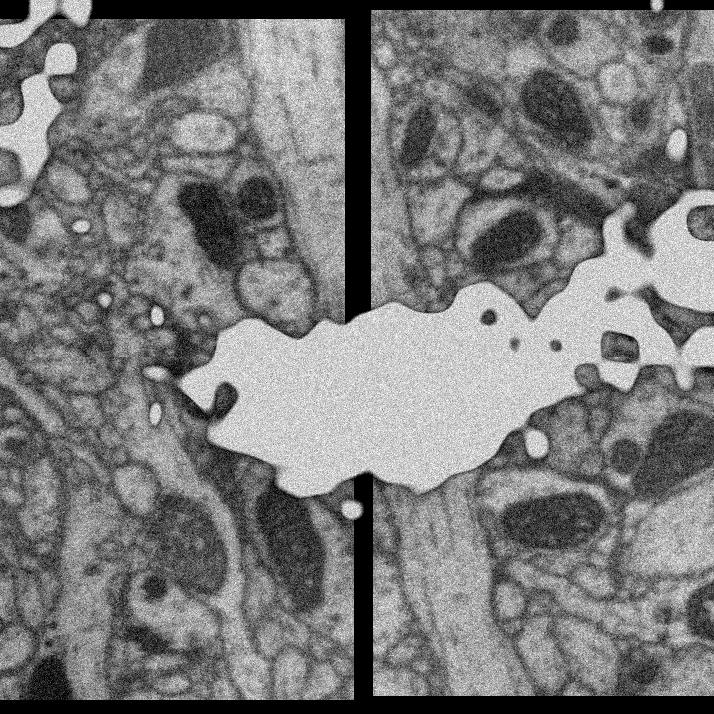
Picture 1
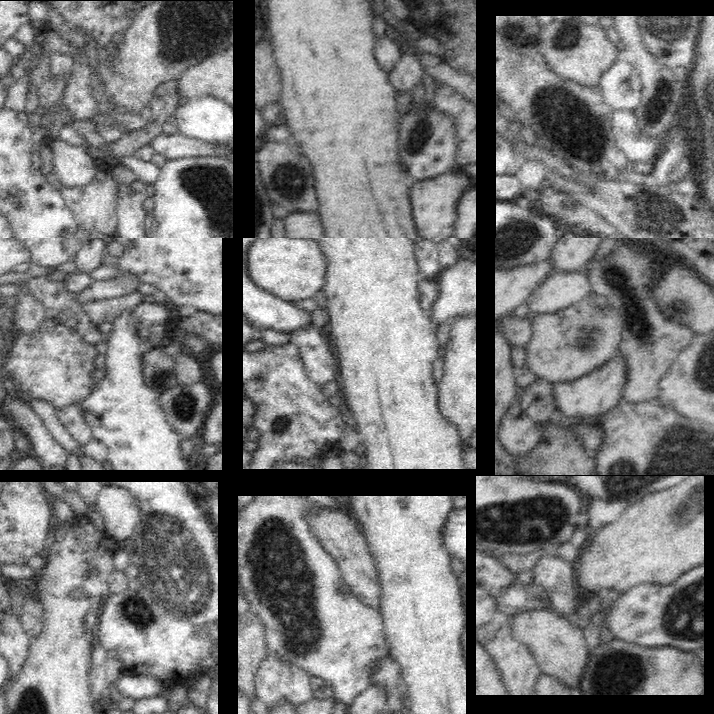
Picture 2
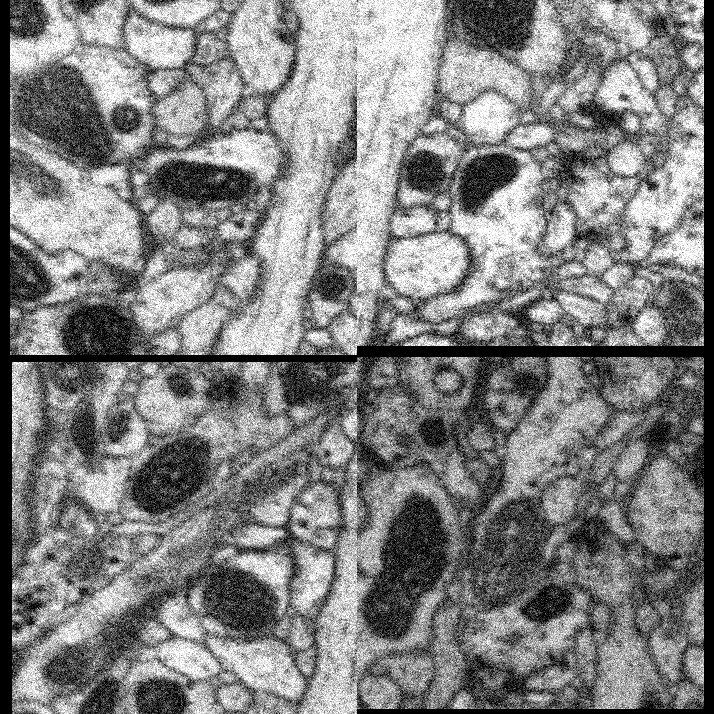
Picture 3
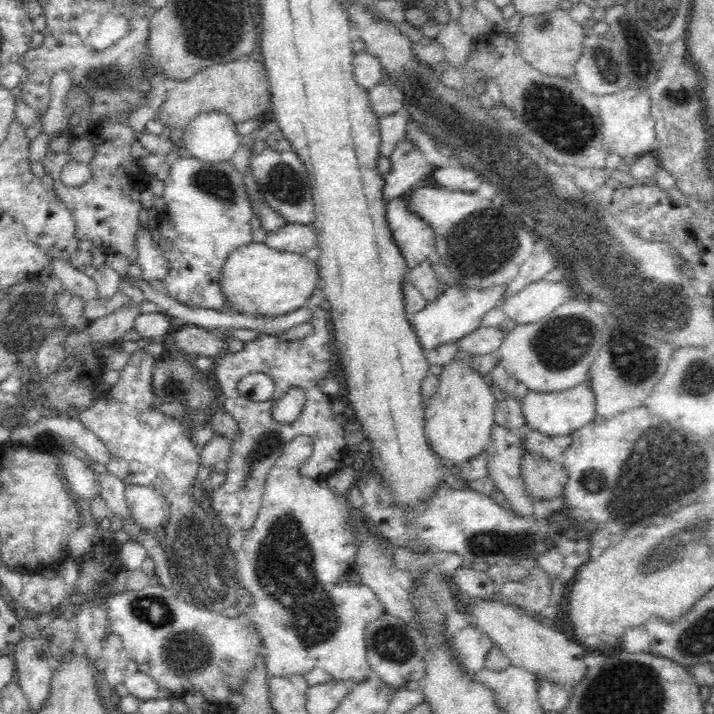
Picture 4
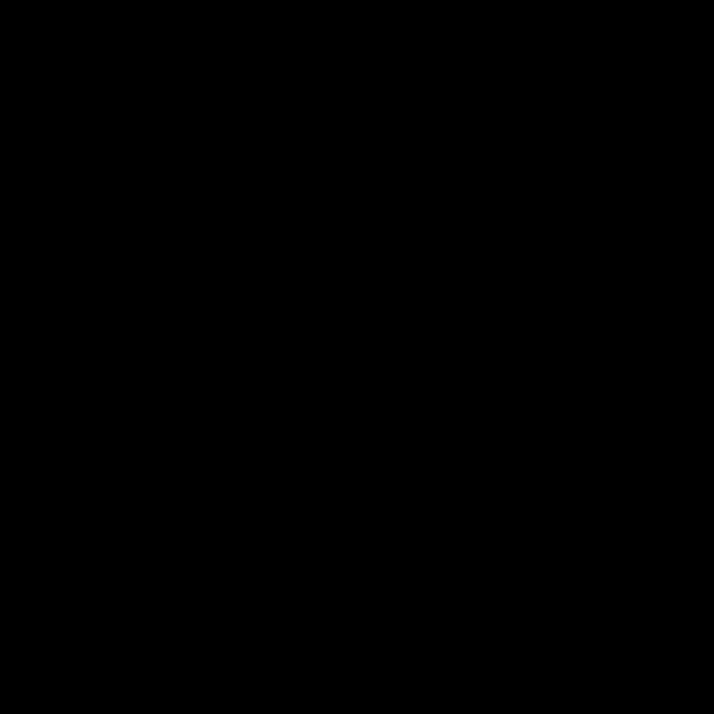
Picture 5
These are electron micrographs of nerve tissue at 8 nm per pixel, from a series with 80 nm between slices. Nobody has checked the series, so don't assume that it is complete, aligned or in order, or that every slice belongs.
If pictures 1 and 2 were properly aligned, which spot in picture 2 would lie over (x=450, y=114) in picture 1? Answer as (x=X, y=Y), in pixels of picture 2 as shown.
(x=453, y=104)

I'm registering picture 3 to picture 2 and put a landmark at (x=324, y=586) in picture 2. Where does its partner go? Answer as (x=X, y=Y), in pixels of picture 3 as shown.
(x=369, y=560)

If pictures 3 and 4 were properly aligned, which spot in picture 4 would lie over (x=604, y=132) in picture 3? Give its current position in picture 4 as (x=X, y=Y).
(x=99, y=143)

